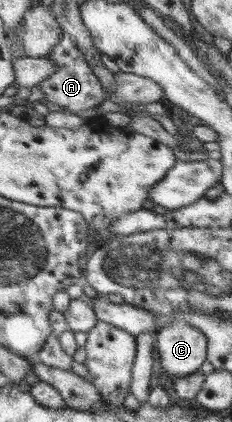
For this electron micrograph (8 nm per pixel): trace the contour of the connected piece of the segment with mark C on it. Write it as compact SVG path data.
M176 322L166 324L155 334L155 356L171 377L198 373L207 360L207 338L192 324Z

